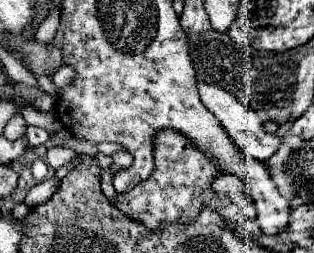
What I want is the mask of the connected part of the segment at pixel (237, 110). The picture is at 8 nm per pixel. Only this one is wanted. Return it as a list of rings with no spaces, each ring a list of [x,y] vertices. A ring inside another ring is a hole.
[[[198,82],[198,92],[200,92],[200,100],[204,102],[204,106],[218,118],[218,122],[226,128],[228,136],[240,146],[240,150],[244,150],[248,156],[260,160],[260,162],[268,162],[270,156],[278,150],[280,146],[280,138],[276,134],[270,134],[264,130],[264,122],[256,116],[256,112],[244,104],[240,104],[232,94],[228,94],[226,90],[212,86],[212,84],[204,84]]]

